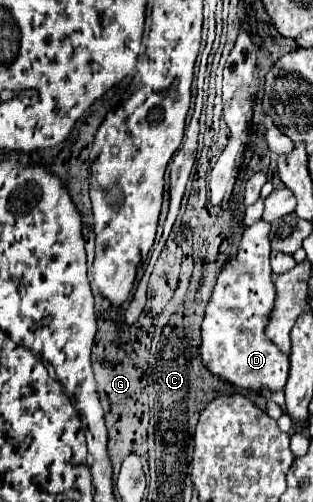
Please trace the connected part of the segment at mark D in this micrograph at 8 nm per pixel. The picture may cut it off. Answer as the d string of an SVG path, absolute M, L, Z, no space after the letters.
M258 221L244 229L238 253L222 267L212 297L204 311L202 321L202 365L216 377L232 383L238 389L260 393L260 391L282 391L288 377L288 357L268 339L266 325L274 309L276 289L270 269L270 225Z

